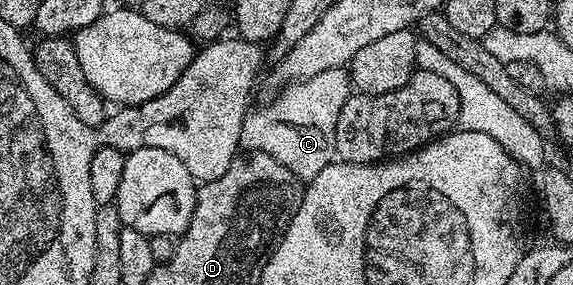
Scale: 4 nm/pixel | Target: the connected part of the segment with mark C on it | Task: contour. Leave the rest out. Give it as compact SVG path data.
M346 68L321 71L319 75L313 75L304 81L294 82L276 92L275 97L268 105L260 109L252 108L247 114L245 123L241 127L240 146L244 150L264 153L277 163L289 167L293 175L297 175L300 181L306 183L314 179L325 167L336 160L335 132L337 131L337 115L341 115L341 107L345 107L348 97L352 96L353 86Z

